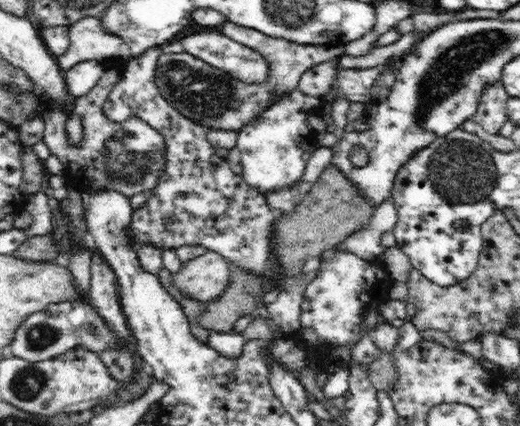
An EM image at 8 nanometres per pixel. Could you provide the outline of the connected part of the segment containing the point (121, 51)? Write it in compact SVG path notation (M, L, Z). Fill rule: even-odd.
M93 16L77 20L69 27L71 44L65 54L57 56L57 64L63 72L75 64L94 62L102 64L107 60L129 60L130 48L118 34L105 31L103 23Z

